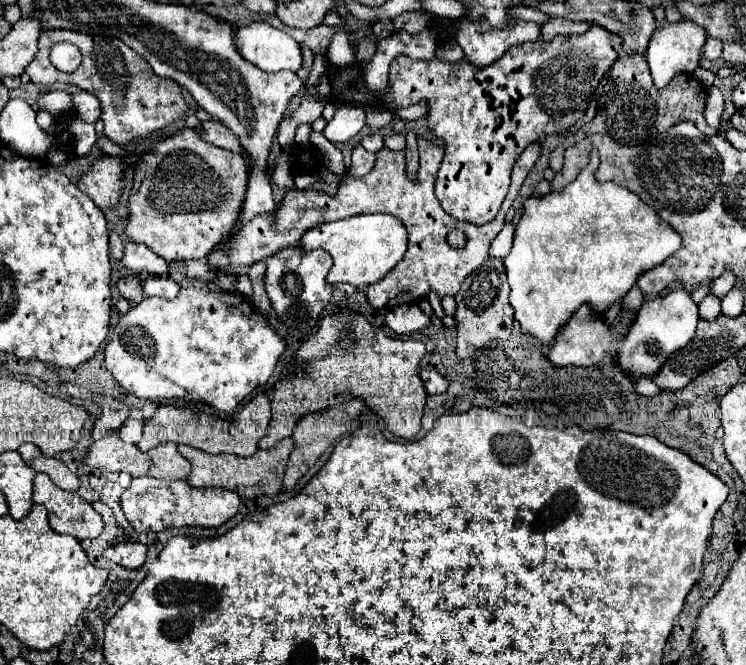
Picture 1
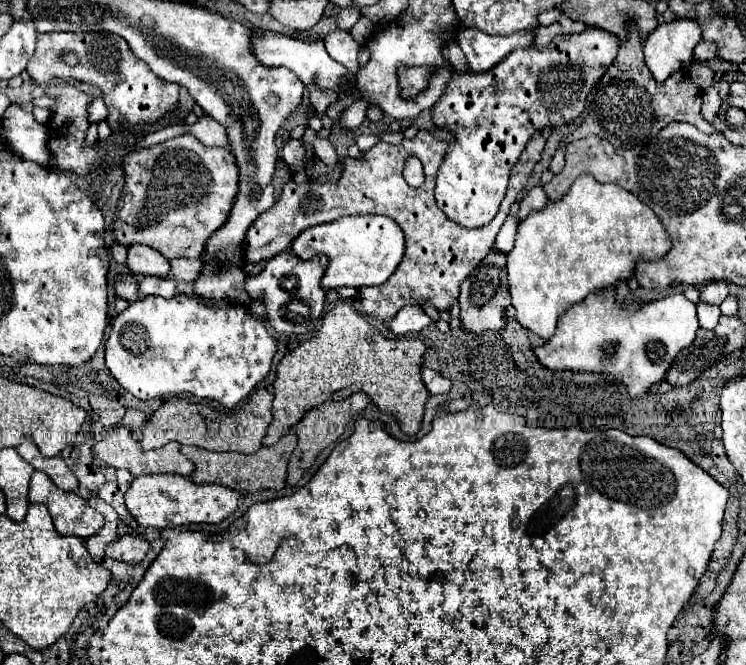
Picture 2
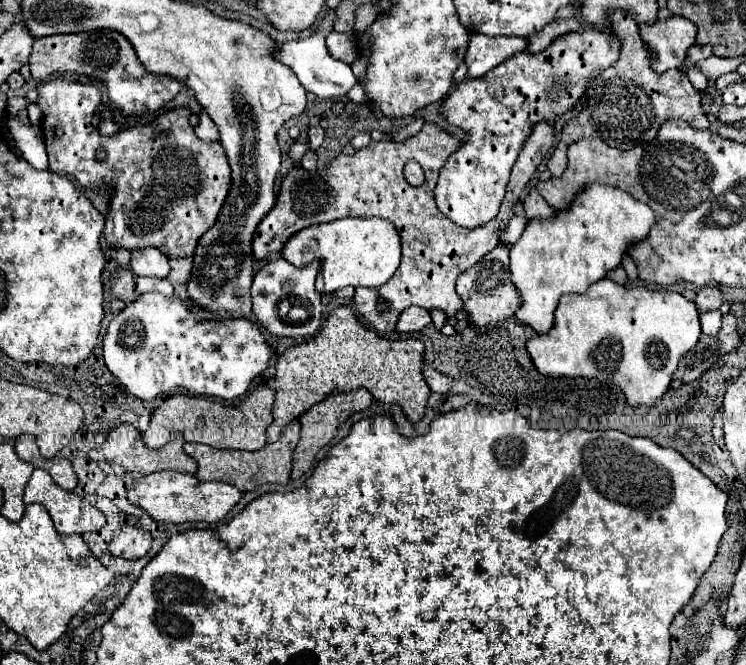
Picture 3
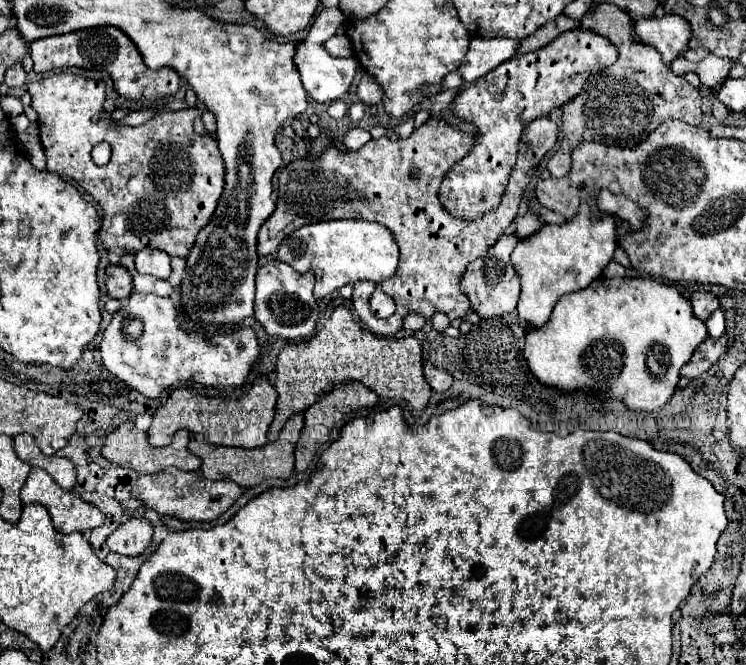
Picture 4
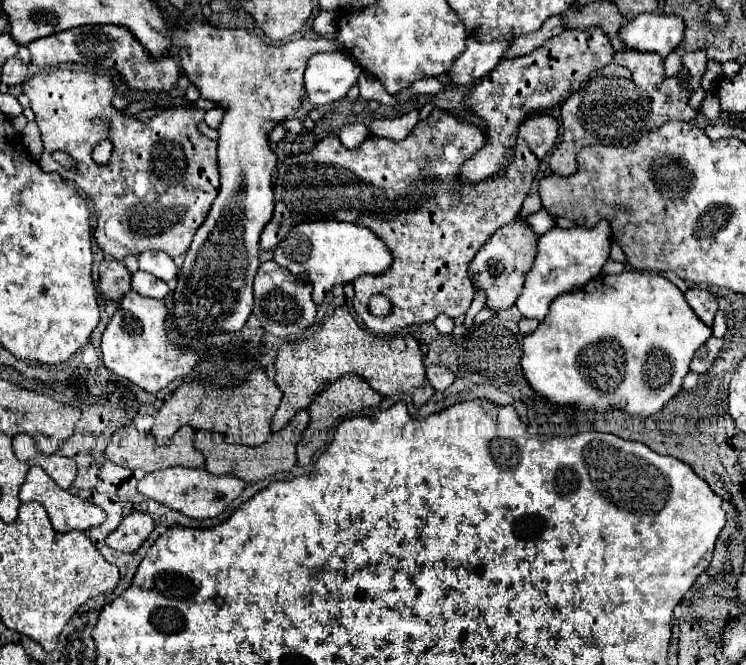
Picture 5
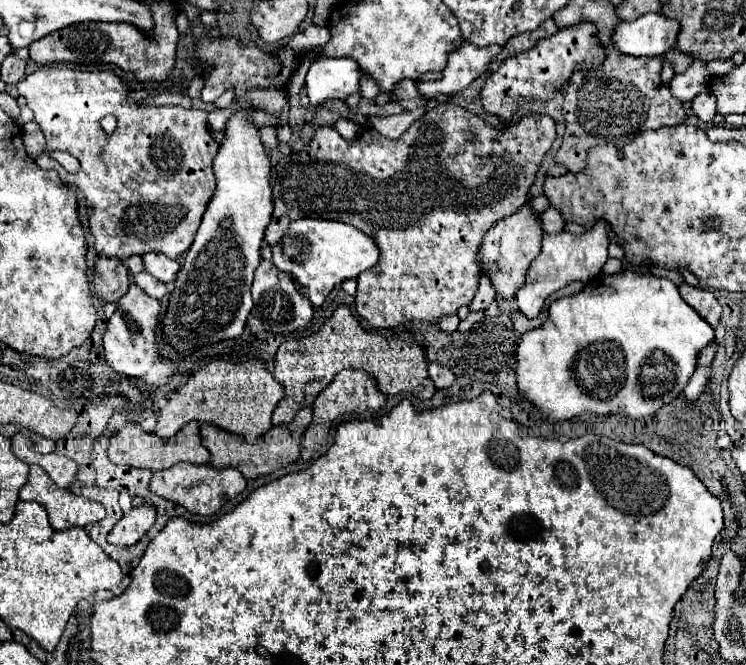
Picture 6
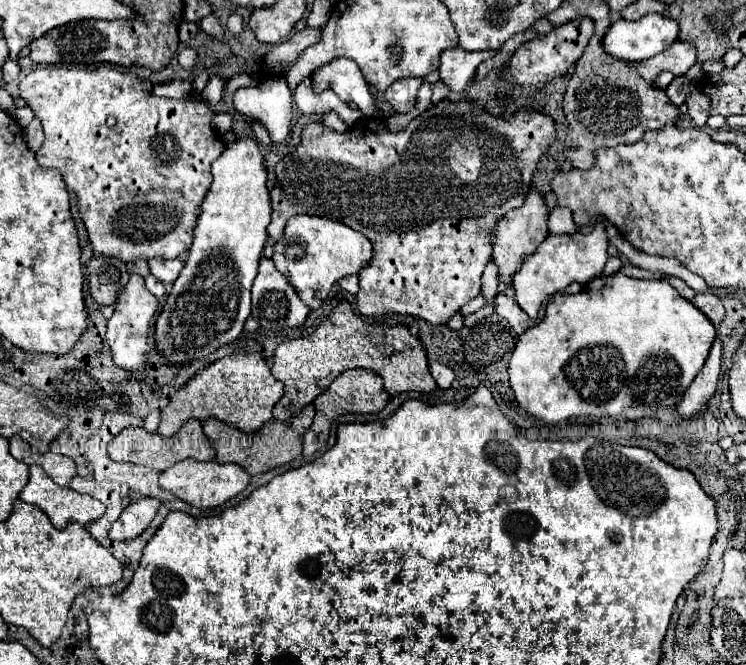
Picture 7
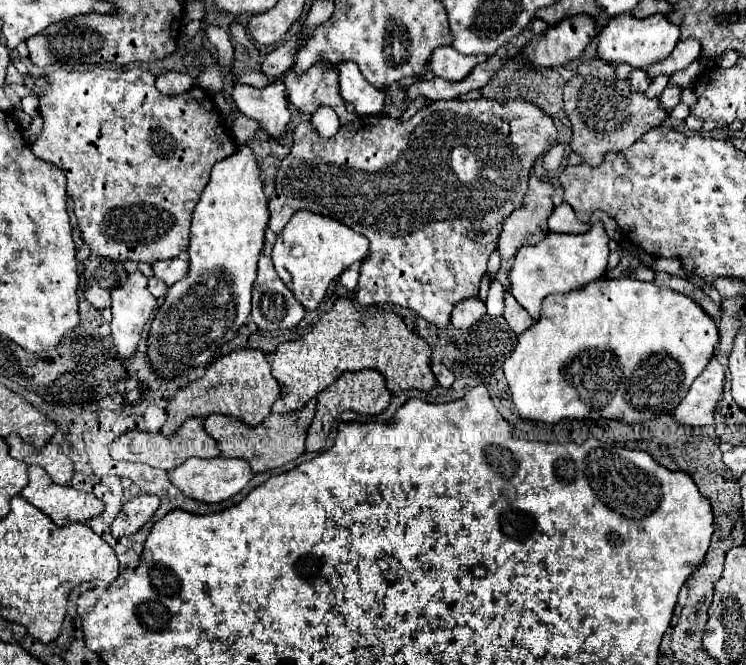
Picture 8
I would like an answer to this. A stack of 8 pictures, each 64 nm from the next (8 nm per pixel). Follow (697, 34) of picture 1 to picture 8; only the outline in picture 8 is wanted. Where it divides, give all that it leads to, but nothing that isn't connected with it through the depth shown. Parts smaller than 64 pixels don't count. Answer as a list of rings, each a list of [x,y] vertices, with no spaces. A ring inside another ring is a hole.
[[[630,14],[614,16],[598,34],[598,56],[612,64],[632,64],[636,68],[664,60],[680,40],[680,28],[672,24],[664,14],[652,14],[648,18],[634,18]]]

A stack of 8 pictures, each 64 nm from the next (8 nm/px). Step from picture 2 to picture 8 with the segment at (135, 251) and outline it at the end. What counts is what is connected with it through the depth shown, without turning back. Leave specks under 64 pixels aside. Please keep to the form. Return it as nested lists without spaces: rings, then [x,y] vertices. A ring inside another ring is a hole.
[[[182,256],[172,260],[160,260],[152,264],[152,272],[156,278],[166,282],[166,286],[172,286],[174,282],[182,280],[184,274],[188,274],[188,262]]]

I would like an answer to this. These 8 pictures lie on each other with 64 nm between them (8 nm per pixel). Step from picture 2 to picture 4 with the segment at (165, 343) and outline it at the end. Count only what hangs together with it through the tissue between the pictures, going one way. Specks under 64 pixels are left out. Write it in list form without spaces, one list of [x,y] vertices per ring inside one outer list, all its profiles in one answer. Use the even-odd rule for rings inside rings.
[[[132,294],[126,300],[128,312],[118,312],[108,328],[104,330],[100,350],[104,366],[122,382],[126,382],[132,390],[140,392],[146,398],[158,398],[162,390],[168,390],[176,384],[198,384],[204,388],[218,390],[234,390],[242,388],[252,372],[252,366],[260,360],[262,348],[258,344],[258,336],[252,328],[236,328],[224,334],[206,334],[200,336],[196,332],[188,332],[182,326],[182,308],[172,298],[162,298],[156,294]]]

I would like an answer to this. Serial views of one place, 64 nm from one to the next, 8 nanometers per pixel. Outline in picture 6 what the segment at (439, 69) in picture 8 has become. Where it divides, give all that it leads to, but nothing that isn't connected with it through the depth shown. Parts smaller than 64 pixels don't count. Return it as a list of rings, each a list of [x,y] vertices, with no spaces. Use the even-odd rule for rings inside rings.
[[[468,42],[462,44],[456,52],[448,56],[448,64],[444,68],[444,78],[439,81],[418,81],[417,89],[426,98],[432,98],[438,94],[452,94],[464,90],[470,82],[480,78],[490,70],[490,64],[494,56],[498,56],[502,46],[486,46],[478,48]],[[416,108],[412,112],[402,112],[402,114],[394,114],[394,116],[386,116],[386,118],[372,118],[370,120],[370,128],[374,128],[376,132],[380,132],[386,138],[400,138],[426,110],[424,108]]]

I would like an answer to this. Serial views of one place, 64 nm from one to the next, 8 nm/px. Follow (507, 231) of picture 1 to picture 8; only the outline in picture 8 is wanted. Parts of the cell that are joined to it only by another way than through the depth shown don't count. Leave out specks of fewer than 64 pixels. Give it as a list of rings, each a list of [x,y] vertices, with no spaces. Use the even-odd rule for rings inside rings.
[[[560,204],[554,208],[554,212],[548,218],[548,228],[550,232],[560,232],[560,234],[582,234],[586,232],[590,226],[582,224],[574,210],[568,204]]]

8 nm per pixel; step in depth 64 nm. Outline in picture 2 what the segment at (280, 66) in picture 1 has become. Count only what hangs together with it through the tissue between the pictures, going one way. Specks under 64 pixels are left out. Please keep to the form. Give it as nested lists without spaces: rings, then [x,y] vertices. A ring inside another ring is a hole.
[[[254,28],[252,30],[252,54],[256,56],[256,60],[266,66],[266,68],[290,68],[304,84],[310,84],[312,80],[316,80],[316,84],[320,88],[332,88],[332,90],[340,90],[346,84],[354,84],[354,76],[336,60],[332,60],[324,48],[324,42],[300,42],[296,38],[290,38],[286,34],[274,32],[274,30],[262,30],[262,28]]]

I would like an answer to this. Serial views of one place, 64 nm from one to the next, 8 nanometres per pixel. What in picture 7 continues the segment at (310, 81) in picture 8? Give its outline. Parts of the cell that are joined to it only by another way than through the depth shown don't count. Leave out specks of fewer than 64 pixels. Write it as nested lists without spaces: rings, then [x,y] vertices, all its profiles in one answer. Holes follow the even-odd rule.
[[[306,78],[298,84],[298,88],[294,90],[294,100],[304,114],[336,112],[348,126],[354,126],[358,120],[364,118],[364,114],[360,114],[360,110],[352,110],[348,104],[344,104],[340,98],[336,98],[336,94],[332,90],[314,94],[310,78]]]

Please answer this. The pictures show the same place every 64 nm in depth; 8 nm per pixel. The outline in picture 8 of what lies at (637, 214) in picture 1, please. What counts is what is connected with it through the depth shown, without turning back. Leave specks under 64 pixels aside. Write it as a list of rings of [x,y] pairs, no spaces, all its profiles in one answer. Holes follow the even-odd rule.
[[[596,222],[584,234],[550,232],[536,246],[520,248],[514,260],[514,268],[510,272],[514,298],[534,320],[538,320],[538,312],[546,296],[556,294],[556,292],[572,292],[572,290],[584,288],[586,284],[604,276],[606,262],[608,262],[608,240],[610,238],[606,236],[602,222]]]

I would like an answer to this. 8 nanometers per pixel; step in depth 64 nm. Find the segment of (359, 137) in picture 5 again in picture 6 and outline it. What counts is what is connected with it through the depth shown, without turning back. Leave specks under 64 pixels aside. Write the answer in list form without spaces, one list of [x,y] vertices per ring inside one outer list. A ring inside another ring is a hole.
[[[340,118],[338,122],[336,122],[336,130],[340,132],[340,136],[344,136],[344,140],[356,140],[356,136],[360,134],[360,130],[362,130],[362,126],[360,124],[354,124],[352,120],[346,120],[346,118]]]

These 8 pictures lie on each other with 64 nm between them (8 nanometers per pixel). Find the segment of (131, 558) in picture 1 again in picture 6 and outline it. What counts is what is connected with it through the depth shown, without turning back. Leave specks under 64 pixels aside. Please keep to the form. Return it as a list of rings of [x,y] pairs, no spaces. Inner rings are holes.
[[[140,504],[122,516],[122,520],[108,534],[108,542],[116,546],[132,546],[154,526],[154,520],[156,520],[154,506]]]

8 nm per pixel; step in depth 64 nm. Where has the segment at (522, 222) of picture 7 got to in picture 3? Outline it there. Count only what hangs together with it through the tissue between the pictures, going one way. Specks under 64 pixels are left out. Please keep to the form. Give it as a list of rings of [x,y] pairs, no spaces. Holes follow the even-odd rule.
[[[500,244],[496,250],[486,254],[476,266],[466,270],[458,282],[456,290],[464,302],[464,312],[470,318],[470,324],[476,328],[484,328],[488,324],[506,322],[510,320],[518,310],[518,292],[514,284],[510,282],[510,268],[508,268],[508,246]]]

